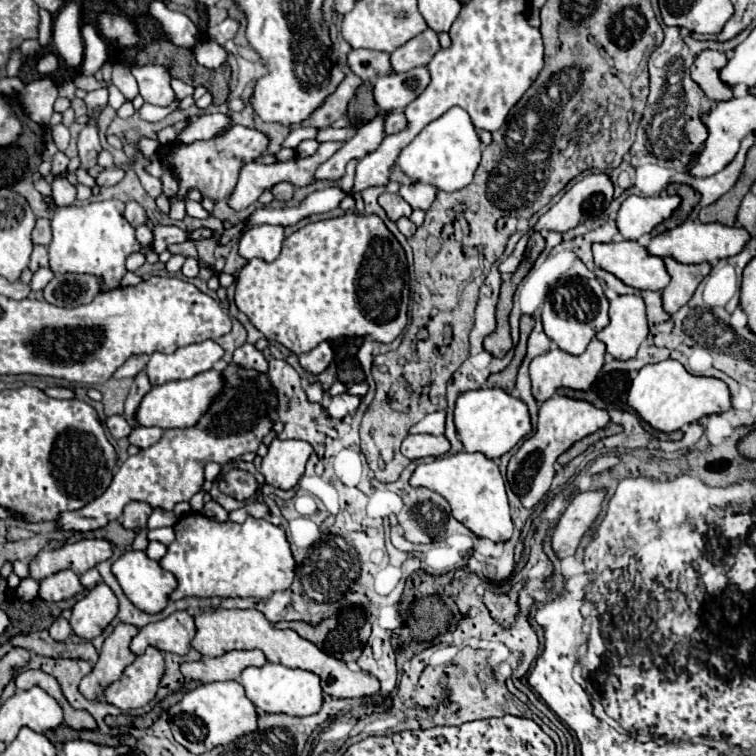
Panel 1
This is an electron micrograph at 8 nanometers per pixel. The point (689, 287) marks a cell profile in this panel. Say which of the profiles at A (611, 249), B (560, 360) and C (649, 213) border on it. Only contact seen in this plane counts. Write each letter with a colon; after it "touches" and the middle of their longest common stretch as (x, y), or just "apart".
A: touches (668, 274)
B: apart
C: apart

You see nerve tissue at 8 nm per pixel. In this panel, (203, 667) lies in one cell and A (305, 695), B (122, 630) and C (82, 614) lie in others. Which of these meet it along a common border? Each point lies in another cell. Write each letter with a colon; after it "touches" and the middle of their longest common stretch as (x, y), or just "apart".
A: touches (251, 665)
B: apart
C: apart

